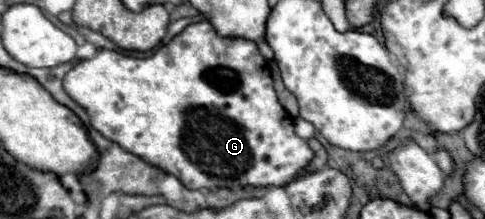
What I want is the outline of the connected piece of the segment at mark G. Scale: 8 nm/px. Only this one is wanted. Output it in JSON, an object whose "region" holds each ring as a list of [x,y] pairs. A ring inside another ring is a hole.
{"region":[[[199,21],[193,23],[189,27],[185,27],[179,35],[175,35],[167,45],[159,47],[151,57],[147,59],[137,59],[137,57],[129,57],[123,55],[119,51],[107,51],[101,49],[93,59],[85,59],[81,63],[77,63],[63,79],[63,87],[69,93],[69,97],[73,97],[73,101],[77,101],[91,117],[91,125],[109,141],[115,141],[117,145],[121,145],[125,151],[137,155],[139,159],[143,159],[149,165],[159,167],[161,171],[175,175],[187,189],[211,189],[211,187],[229,187],[229,189],[239,189],[239,187],[283,187],[295,179],[299,179],[301,175],[307,175],[307,165],[313,159],[313,151],[307,145],[305,139],[295,135],[293,129],[293,119],[289,117],[289,113],[281,107],[281,103],[277,101],[275,89],[273,89],[273,79],[271,79],[271,71],[269,65],[265,61],[265,57],[259,53],[257,43],[243,39],[243,37],[219,37],[217,31],[213,29],[213,25],[209,21]]]}

